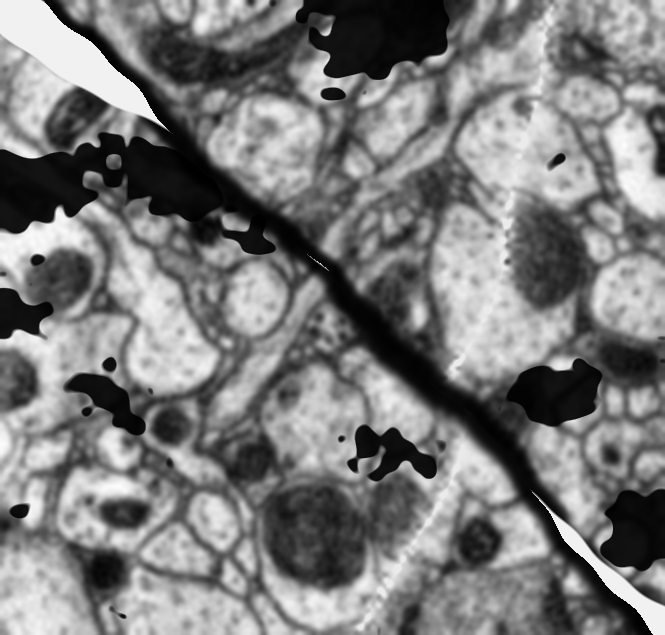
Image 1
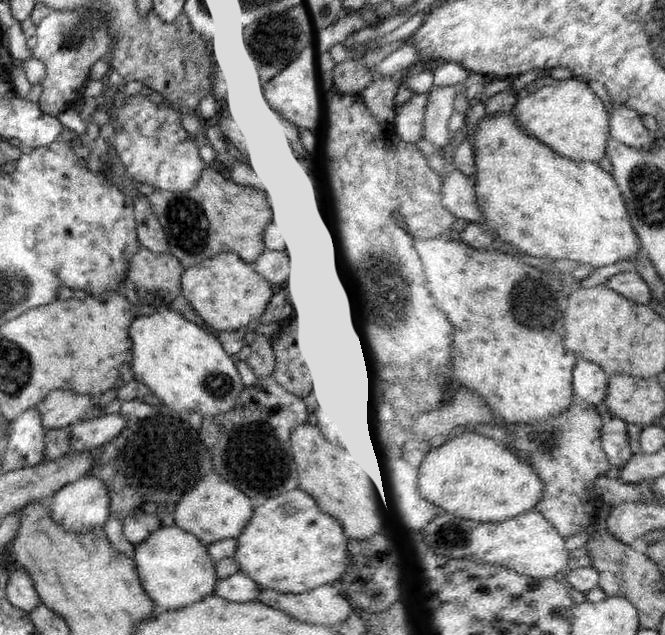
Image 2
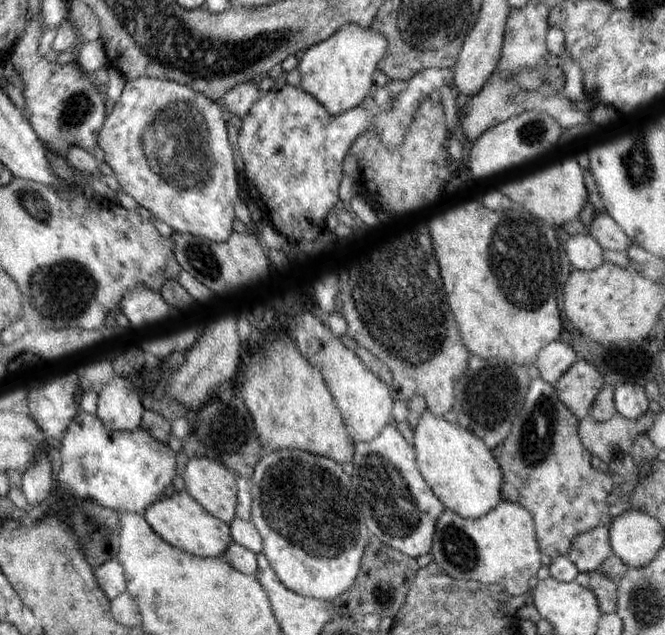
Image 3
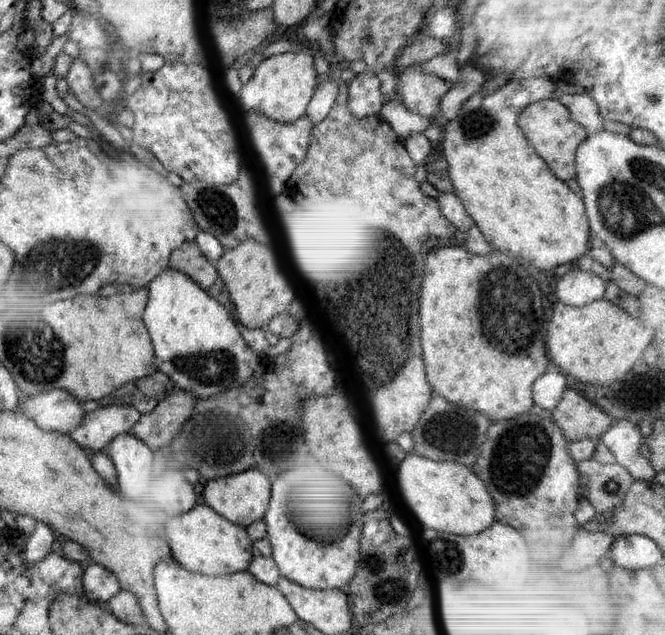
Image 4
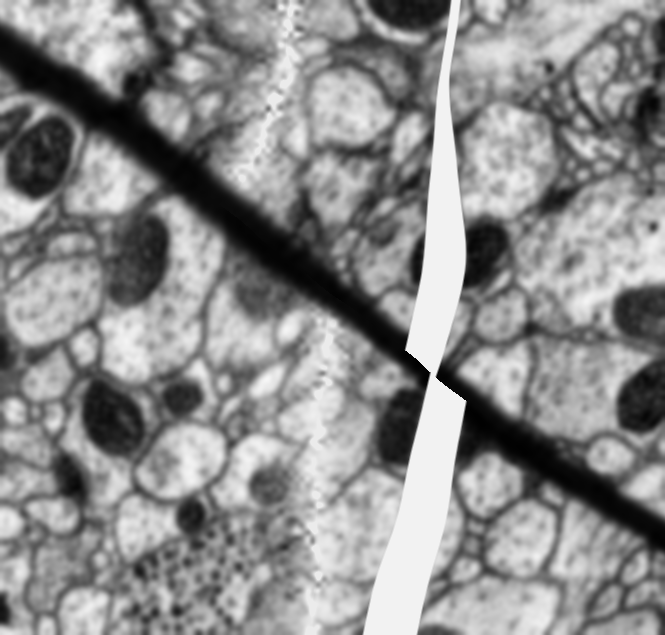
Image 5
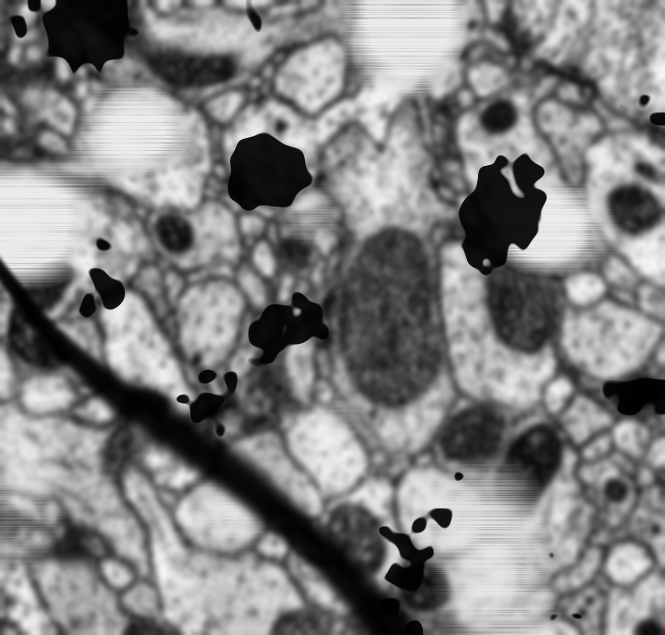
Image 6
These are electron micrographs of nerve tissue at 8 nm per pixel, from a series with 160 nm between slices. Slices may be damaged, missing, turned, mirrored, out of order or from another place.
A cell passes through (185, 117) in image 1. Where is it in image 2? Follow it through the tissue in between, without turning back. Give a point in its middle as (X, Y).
(156, 149)

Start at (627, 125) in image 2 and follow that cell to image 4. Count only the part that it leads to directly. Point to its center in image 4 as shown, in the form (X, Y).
(584, 110)

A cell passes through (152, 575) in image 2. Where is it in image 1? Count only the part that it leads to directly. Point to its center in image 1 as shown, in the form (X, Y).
(174, 549)

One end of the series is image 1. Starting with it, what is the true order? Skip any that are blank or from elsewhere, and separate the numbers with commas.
1, 3, 6, 4, 5, 2

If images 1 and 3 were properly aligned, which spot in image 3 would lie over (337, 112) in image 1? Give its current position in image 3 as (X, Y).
(356, 115)

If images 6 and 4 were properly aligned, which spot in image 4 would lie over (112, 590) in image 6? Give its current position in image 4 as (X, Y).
(114, 598)

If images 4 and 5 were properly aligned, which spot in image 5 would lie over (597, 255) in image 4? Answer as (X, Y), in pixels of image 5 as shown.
(62, 204)

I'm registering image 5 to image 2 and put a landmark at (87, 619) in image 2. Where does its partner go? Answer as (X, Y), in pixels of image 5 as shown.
(587, 594)

